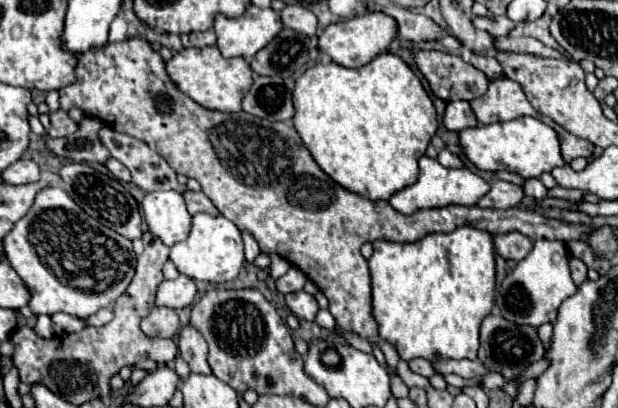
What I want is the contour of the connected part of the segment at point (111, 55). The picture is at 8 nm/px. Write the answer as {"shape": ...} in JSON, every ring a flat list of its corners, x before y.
{"shape":[[126,38,126,40,122,40,122,42,108,42,108,44,102,46,102,48,92,48,92,50,88,50,88,52,82,52,82,54,78,56,76,82,60,90,60,108,66,110,66,112,68,112,70,108,80,108,86,116,92,116,92,118,102,120,106,126,114,128,116,132,124,132,124,134,128,134,128,136,132,136,132,138,138,138,138,140,150,144,158,154,162,154,162,158,172,166,172,170,174,170,176,174,184,174,186,178,196,178,196,180,200,182,200,186,202,186,202,192,212,200,212,204,222,212,222,216,228,218,228,220,232,220,240,230,248,230,248,232,256,238,256,242,260,244,260,250,262,250,264,254,268,254,268,252,280,254,280,256,286,258,290,264,298,266,298,268,300,268,300,270,318,286,318,288,320,288,320,291,324,296,328,298,328,302,330,302,328,310,330,310,330,314,332,314,334,320,336,320,334,334,340,336,342,332,354,332,354,334,358,334,360,338,364,338,364,340,376,344,376,346,384,352,386,362,388,362,390,366,396,366,398,360,400,360,400,356,398,356,396,348,394,348,390,342,384,342,384,340,380,338,376,320,372,318,372,290,370,290,368,260,360,254,360,246,362,246,364,242,384,240,384,238,386,238,386,240,392,240,392,242,416,242,416,240,424,238,426,234,432,234,432,232,452,232,454,228,460,228,460,226,464,226,464,224,470,224,470,226,474,226,474,228,478,228,478,230,488,230,492,236,496,236,496,234,506,234,506,232,516,230,516,232,520,232,520,234,524,234,524,236,530,236,532,240,544,240,544,238,546,238,546,240,562,240,562,242,570,242,570,240,588,240,590,234,598,230,598,228,588,226,588,224,568,224,568,222,562,222,562,220,556,220,556,218,546,218,542,212,538,212,538,210,526,210,526,208,522,208,522,206,514,206,514,208,508,208,508,210,480,208,480,206,444,206,444,208,436,208,436,210,418,210,418,212,412,214,412,216,404,216,404,214,396,212,386,200,376,200,376,202,372,202,372,200,368,200,368,198,364,198,364,196,360,196,360,194,354,194,354,192,342,188,340,184,336,184,336,182,334,182,328,174,324,174,324,170,316,164,316,160,312,158,310,150,304,146,304,142,300,140,300,136,298,136,298,132,296,132,296,128,294,128,292,124,286,124,286,122,270,122,270,120,264,120,264,118,256,118,256,116,252,116,252,114,248,114,248,112,226,114,226,112,208,110,208,108,202,108,200,104,196,104,192,98,188,98,184,92,180,92,178,86,168,78,168,74,166,74,166,64,164,64,162,56,160,56,156,50,152,50,150,42,144,40,144,38]]}

